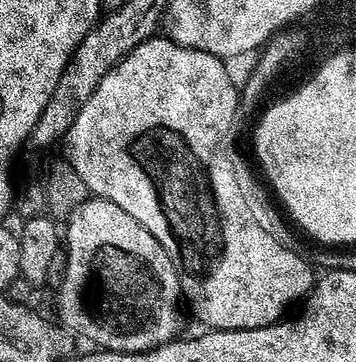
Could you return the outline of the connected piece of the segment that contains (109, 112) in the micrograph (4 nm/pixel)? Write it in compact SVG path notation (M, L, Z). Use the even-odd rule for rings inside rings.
M164 34L142 42L98 82L90 102L74 118L66 137L66 159L78 170L93 197L122 206L134 222L146 226L158 238L162 250L174 262L187 307L192 307L204 326L212 330L242 330L277 323L292 300L303 301L312 291L314 275L298 253L275 240L256 221L244 197L236 173L236 152L232 149L236 107L242 96L224 64L227 63L221 57L175 44Z

